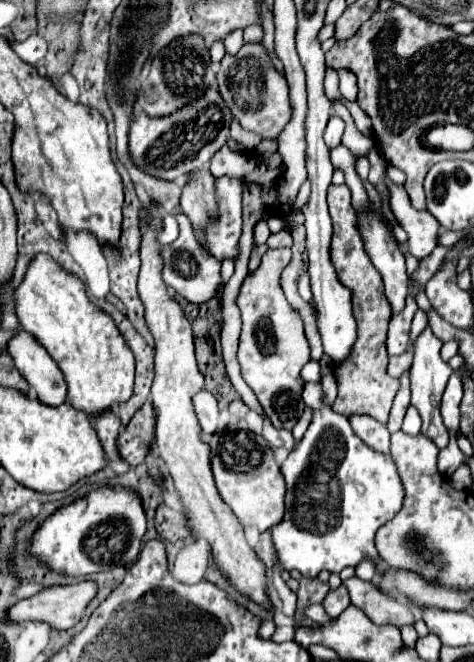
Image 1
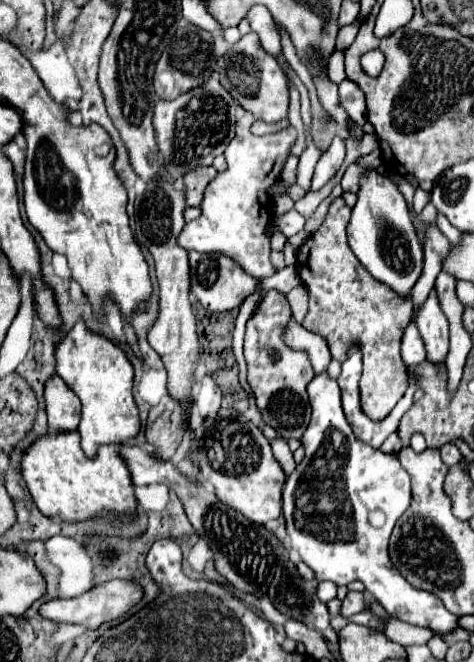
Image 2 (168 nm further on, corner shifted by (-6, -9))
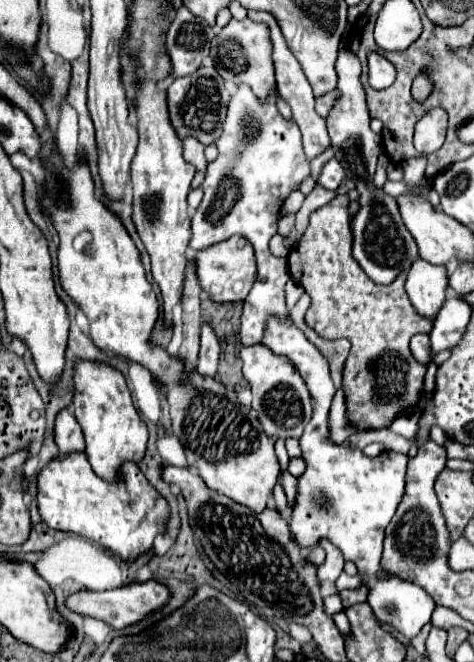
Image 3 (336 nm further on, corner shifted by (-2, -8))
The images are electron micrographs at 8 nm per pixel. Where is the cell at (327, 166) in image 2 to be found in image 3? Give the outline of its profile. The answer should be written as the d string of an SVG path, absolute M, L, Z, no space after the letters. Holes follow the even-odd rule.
M333 158L333 160L329 160L329 162L325 164L325 168L323 168L321 176L319 176L319 184L321 184L323 188L327 188L327 190L337 190L337 188L341 186L343 178L345 178L343 166Z

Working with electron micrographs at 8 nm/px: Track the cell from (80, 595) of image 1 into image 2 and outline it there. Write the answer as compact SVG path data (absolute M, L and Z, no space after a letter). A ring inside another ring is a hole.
M107 581L97 585L95 589L89 589L87 593L73 597L73 599L53 599L39 607L41 617L51 619L53 623L71 623L71 625L83 625L87 629L99 629L101 623L113 621L121 617L127 609L131 609L139 599L143 597L141 587L133 581Z

